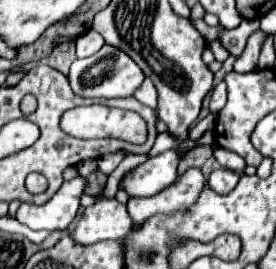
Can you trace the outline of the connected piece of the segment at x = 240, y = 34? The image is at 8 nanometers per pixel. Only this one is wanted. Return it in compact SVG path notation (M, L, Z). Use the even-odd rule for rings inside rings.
M242 20L238 28L222 32L220 40L230 54L240 56L244 52L244 38L248 38L248 32L254 32L254 28L258 28L258 20Z

